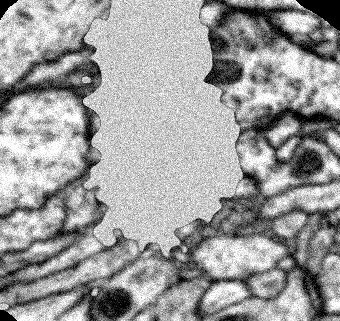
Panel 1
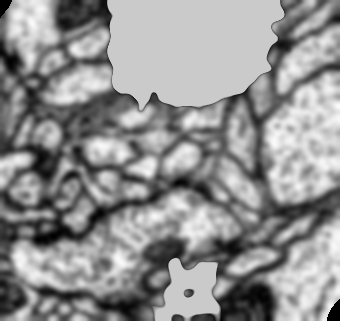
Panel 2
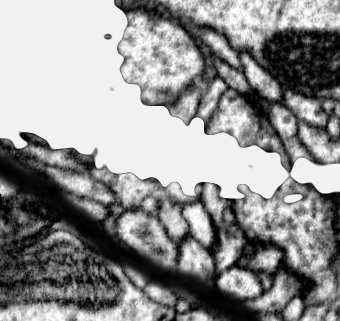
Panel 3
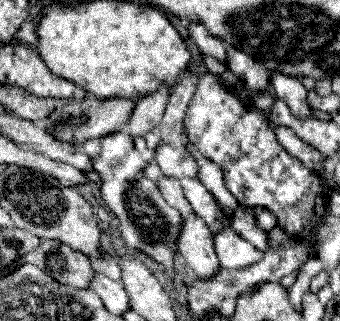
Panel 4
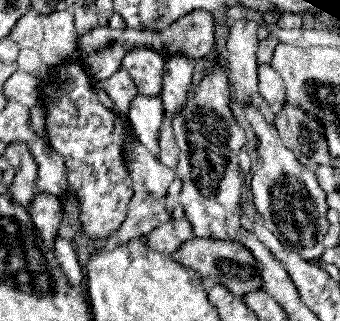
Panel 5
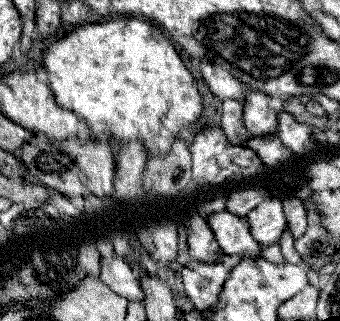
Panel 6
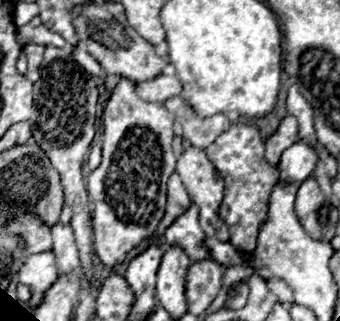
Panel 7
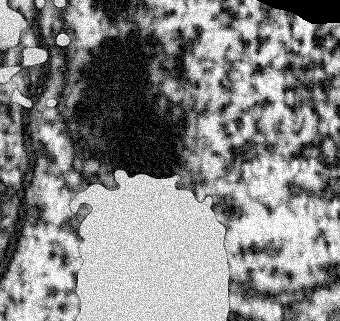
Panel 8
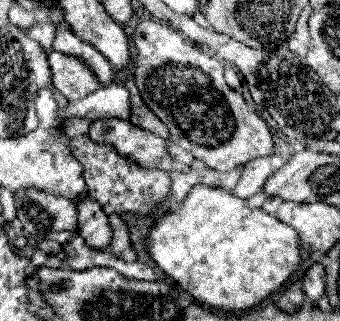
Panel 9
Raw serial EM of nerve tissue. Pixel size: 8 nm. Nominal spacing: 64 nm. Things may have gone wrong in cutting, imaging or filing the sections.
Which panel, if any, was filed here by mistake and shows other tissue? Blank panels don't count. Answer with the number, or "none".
8

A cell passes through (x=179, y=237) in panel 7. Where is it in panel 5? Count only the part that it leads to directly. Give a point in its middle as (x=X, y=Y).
(x=145, y=116)

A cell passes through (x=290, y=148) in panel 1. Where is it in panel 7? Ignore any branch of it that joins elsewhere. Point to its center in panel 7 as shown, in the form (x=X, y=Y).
(x=170, y=283)

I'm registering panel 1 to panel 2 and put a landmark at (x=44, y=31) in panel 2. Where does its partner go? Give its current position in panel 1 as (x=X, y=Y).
(x=276, y=315)

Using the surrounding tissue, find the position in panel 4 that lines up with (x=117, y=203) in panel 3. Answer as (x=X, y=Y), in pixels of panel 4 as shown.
(x=109, y=174)

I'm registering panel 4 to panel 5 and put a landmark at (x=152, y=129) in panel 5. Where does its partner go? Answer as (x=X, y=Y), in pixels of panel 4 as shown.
(x=204, y=208)

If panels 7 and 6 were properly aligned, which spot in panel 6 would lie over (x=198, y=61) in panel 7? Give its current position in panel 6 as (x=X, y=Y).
(x=119, y=113)

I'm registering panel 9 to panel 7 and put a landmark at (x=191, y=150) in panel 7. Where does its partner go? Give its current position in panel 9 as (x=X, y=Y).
(x=178, y=165)

